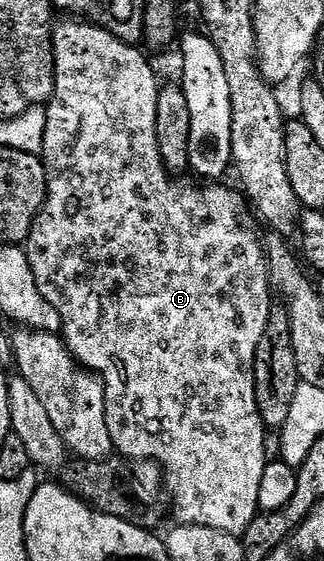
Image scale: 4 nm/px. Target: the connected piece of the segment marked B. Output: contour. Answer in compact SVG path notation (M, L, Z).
M73 20L77 22L65 22L56 27L53 32L53 68L55 71L55 93L48 103L45 114L45 139L41 142L39 157L45 164L45 205L42 206L40 214L33 221L33 227L28 238L23 243L23 249L30 260L31 272L35 276L35 284L38 285L42 296L58 310L63 327L63 341L68 346L73 357L85 367L86 370L93 371L100 377L101 383L105 385L105 415L107 416L107 432L111 432L113 449L119 455L122 454L130 460L153 459L164 469L164 477L167 479L167 486L173 489L173 514L177 517L176 521L184 526L207 526L222 530L228 534L244 535L246 528L251 524L251 520L259 513L259 484L263 481L263 468L267 461L265 455L265 434L267 427L257 414L257 401L255 400L255 376L253 375L253 364L257 359L257 349L259 340L269 323L271 305L269 306L269 294L271 295L271 283L269 281L269 268L265 265L263 246L247 227L241 223L241 218L237 215L237 198L228 190L225 184L209 184L206 190L200 190L197 186L188 186L185 180L174 180L165 168L165 162L161 159L159 144L157 143L157 133L155 132L155 108L157 107L157 91L159 81L157 74L153 71L153 66L137 51L136 45L119 40L111 31L105 27L96 25L88 20Z

